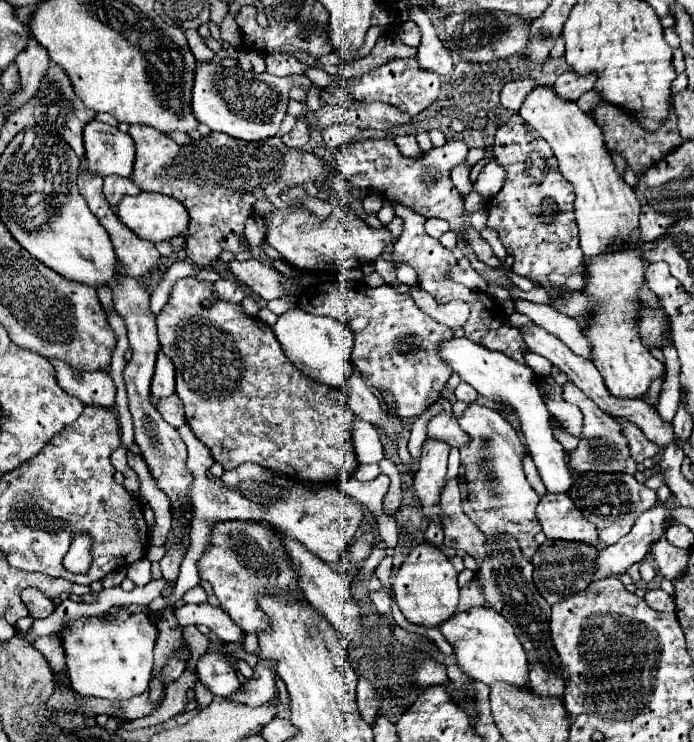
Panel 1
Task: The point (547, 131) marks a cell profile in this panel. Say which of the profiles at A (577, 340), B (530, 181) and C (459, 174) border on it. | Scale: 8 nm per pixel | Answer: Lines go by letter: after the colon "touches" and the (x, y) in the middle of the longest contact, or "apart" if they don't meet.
A: touches (588, 341)
B: touches (573, 190)
C: apart

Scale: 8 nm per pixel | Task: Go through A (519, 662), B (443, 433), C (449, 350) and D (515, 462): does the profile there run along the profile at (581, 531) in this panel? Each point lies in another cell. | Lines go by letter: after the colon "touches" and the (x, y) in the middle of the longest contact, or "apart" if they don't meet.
A: apart
B: apart
C: touches (555, 492)
D: touches (537, 517)

